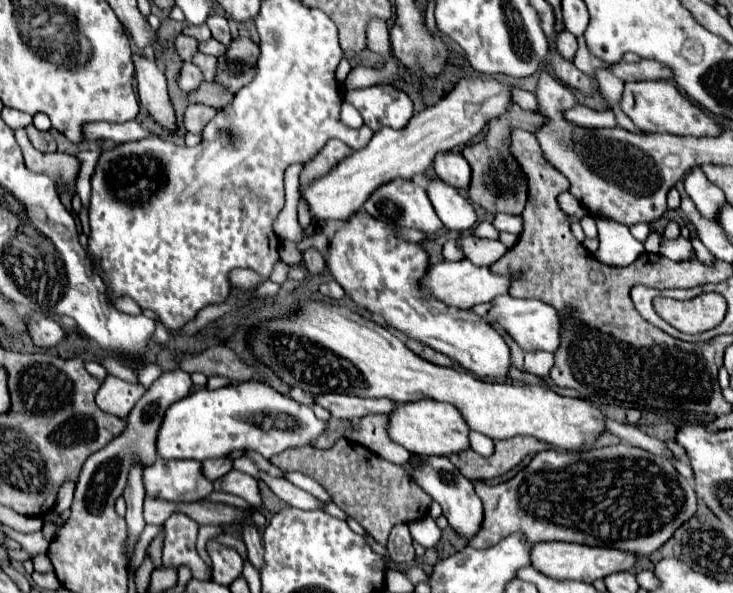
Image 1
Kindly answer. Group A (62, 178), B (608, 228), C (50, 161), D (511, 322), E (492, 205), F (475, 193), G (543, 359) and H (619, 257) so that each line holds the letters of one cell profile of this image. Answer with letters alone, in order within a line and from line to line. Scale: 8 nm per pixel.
A C
B H
D
E F
G

